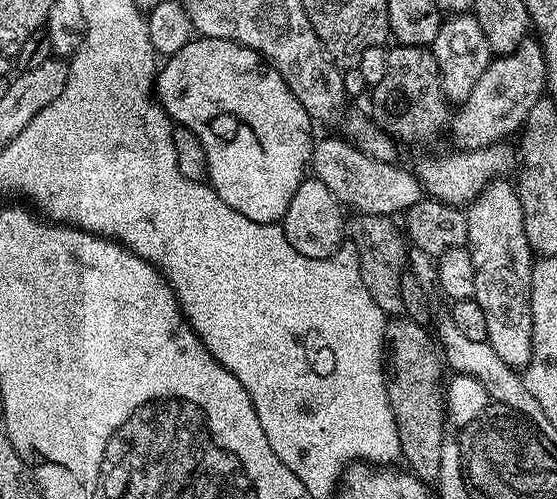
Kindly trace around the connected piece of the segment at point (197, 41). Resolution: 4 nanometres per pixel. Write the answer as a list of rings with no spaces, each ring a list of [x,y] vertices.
[[[193,37],[167,63],[158,68],[153,88],[154,98],[172,121],[188,127],[201,141],[207,154],[207,179],[217,197],[237,209],[249,221],[278,224],[286,216],[297,187],[309,171],[311,162],[311,127],[309,113],[285,85],[281,73],[263,56],[240,43],[224,39]]]

